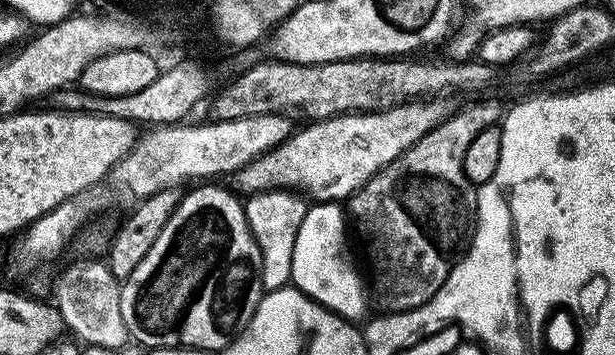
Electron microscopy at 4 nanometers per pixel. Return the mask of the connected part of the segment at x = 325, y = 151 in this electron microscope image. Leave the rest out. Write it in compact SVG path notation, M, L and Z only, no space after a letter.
M418 100L403 106L393 106L390 110L378 110L372 114L342 114L336 118L314 121L306 130L298 129L293 137L277 150L264 154L262 158L256 158L250 166L236 175L235 182L238 182L249 196L264 194L270 190L309 190L314 203L344 203L358 190L362 190L383 168L387 168L392 162L399 160L399 156L415 148L415 144L419 144L423 136L430 134L436 126L445 121L447 111L443 103L441 100Z

